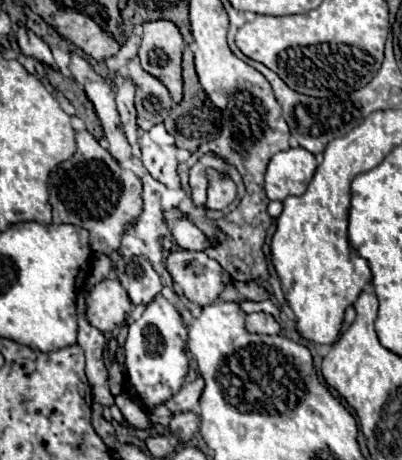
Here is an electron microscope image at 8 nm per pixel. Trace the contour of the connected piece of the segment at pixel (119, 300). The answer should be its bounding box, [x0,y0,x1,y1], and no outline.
[86,278,130,332]

